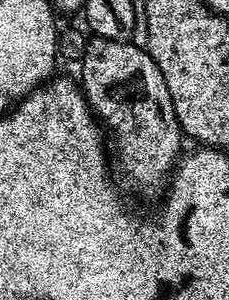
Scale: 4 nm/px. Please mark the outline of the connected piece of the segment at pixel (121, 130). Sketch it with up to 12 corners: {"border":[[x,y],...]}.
{"border":[[91,36],[78,63],[121,186],[161,194],[184,132],[159,66]]}

